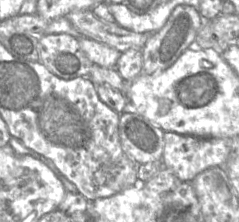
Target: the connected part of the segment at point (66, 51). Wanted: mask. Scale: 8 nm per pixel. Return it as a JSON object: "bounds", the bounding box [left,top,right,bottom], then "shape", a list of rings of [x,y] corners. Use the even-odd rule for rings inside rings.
{"bounds":[39,33,93,80],"shape":[[[66,33],[39,37],[39,62],[65,80],[88,77],[93,66],[82,51],[78,38]]]}

